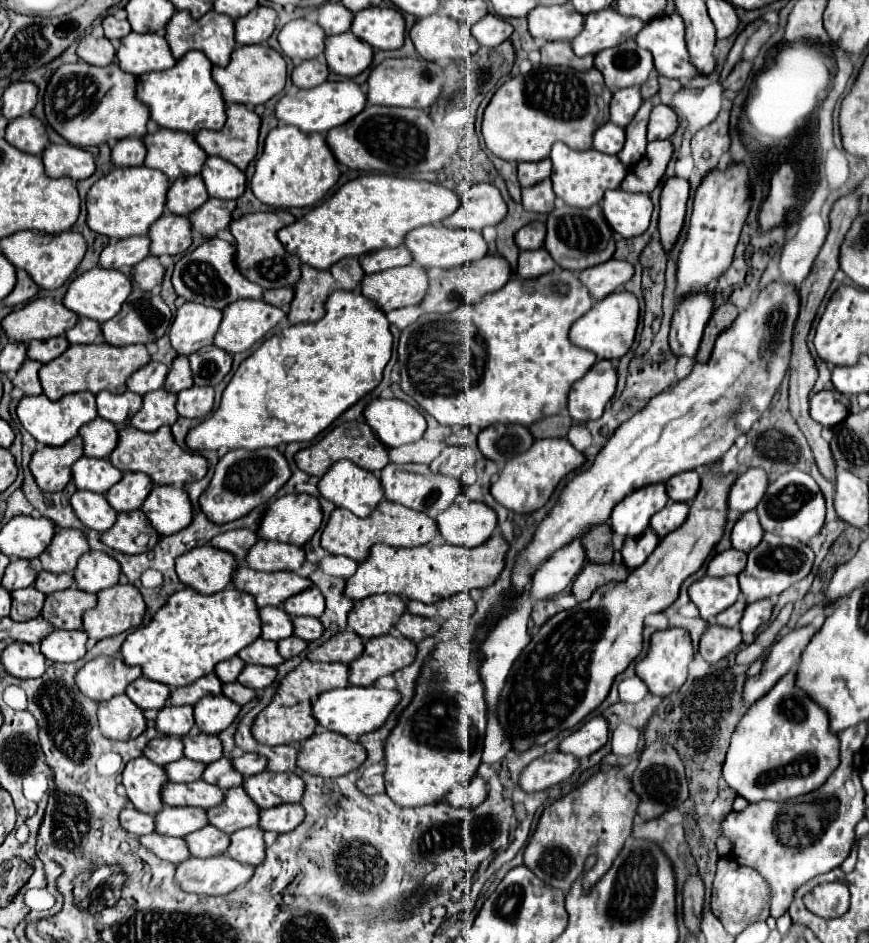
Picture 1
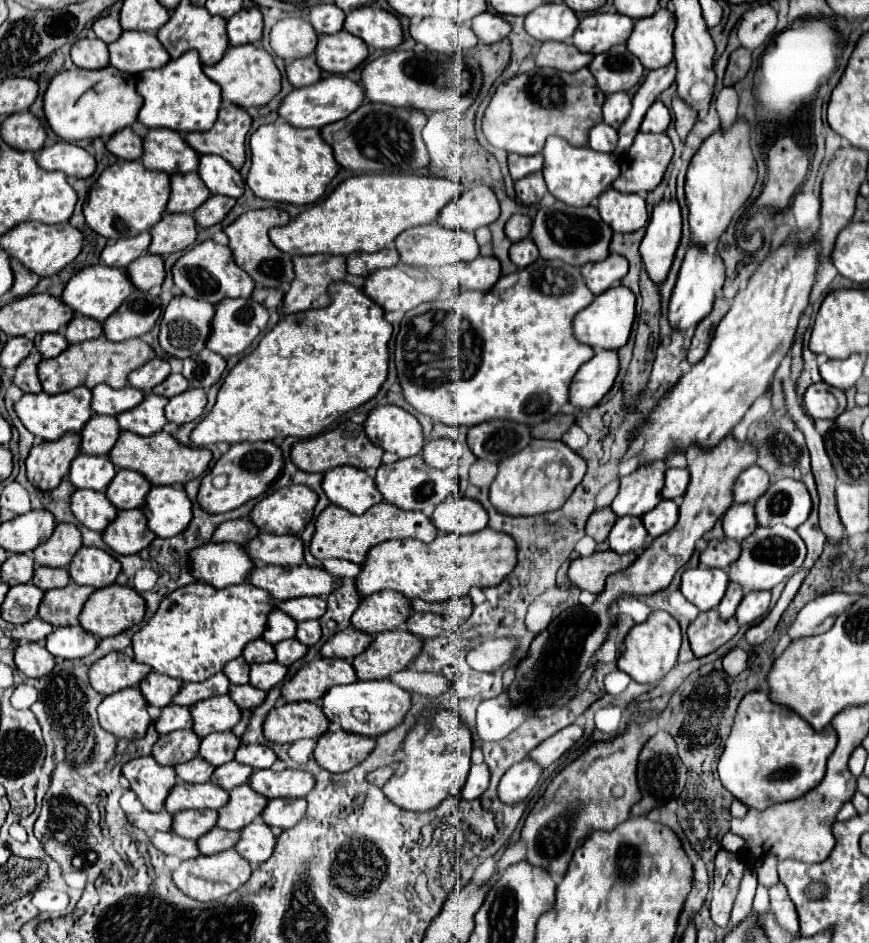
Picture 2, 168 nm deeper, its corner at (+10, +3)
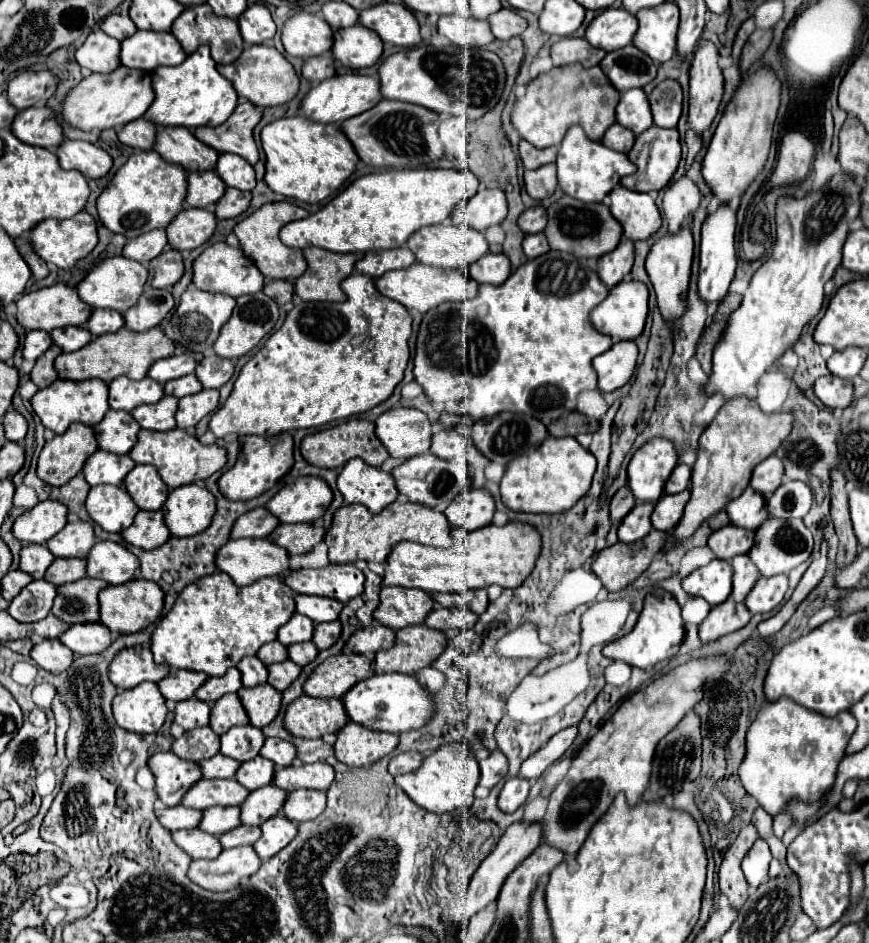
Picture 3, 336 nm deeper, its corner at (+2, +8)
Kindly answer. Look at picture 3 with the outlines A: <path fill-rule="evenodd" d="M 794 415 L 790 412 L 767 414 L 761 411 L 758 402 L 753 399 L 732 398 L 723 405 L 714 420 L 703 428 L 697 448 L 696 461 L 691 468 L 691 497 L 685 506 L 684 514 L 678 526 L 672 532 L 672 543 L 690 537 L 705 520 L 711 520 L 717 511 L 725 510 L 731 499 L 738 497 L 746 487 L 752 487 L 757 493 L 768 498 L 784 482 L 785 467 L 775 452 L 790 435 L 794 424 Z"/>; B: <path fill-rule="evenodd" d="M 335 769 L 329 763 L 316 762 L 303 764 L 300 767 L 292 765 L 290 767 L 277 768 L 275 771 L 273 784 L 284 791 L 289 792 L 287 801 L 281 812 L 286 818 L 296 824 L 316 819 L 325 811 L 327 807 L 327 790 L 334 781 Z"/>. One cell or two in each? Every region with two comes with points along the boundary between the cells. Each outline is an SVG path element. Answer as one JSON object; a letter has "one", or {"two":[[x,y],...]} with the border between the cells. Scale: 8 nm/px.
{"A":{"two":[[774,454],[772,453],[764,458],[752,470],[749,485]]},"B":{"two":[[326,791],[313,788],[298,788],[289,792]]}}

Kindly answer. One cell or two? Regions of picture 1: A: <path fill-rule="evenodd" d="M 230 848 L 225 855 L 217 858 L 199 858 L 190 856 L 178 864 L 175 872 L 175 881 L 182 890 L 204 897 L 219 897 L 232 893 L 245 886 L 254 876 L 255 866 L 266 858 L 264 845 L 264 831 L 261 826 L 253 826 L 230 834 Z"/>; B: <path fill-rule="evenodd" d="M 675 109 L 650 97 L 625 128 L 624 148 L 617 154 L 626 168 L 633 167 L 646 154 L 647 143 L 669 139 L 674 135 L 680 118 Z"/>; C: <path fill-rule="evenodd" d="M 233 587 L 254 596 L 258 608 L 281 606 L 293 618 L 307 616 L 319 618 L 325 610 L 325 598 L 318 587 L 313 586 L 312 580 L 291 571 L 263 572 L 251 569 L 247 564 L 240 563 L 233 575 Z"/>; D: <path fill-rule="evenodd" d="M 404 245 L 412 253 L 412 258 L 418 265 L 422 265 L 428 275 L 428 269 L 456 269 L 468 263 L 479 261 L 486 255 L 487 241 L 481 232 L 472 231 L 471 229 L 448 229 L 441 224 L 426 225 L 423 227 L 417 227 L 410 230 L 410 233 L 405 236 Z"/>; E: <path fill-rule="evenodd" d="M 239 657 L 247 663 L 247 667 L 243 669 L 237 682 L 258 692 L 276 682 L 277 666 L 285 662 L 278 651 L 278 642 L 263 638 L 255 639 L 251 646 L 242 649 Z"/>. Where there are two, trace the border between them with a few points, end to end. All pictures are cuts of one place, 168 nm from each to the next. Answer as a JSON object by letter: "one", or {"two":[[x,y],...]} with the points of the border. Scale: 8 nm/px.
{"A":{"two":[[226,854],[240,861],[254,866]]},"B":{"two":[[657,102],[649,113],[646,125],[646,139],[648,142]]},"C":{"two":[[312,586],[296,595],[290,596],[282,606]]},"D":"one","E":{"two":[[247,664],[263,664],[276,667]]}}

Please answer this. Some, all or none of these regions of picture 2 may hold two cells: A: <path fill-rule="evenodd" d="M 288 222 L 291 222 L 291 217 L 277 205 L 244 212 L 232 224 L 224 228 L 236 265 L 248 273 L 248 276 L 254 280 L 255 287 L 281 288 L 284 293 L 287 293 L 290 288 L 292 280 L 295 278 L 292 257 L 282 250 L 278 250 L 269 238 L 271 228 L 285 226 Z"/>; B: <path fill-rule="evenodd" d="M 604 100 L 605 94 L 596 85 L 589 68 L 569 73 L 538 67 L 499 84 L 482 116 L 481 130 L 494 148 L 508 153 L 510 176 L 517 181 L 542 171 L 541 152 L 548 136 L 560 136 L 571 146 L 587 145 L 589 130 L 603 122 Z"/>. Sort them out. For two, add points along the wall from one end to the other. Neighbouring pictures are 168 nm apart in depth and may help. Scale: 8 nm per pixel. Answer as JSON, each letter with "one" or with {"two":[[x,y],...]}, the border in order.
{"A":"one","B":{"two":[[508,153],[515,152],[522,155],[540,153]]}}

